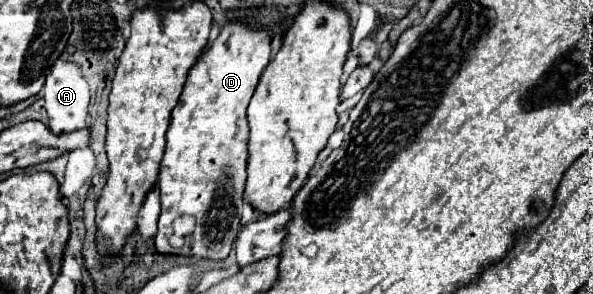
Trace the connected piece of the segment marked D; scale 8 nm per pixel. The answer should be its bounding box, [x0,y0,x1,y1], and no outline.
[154,22,268,260]

